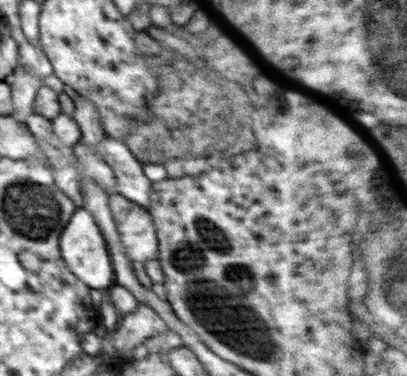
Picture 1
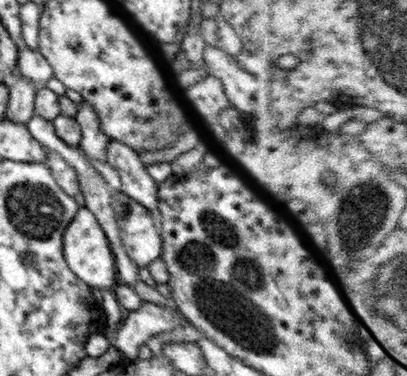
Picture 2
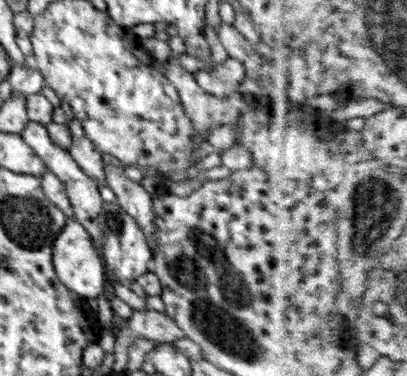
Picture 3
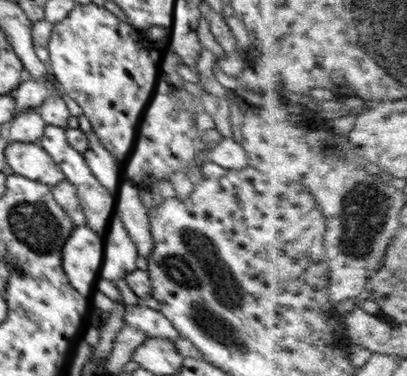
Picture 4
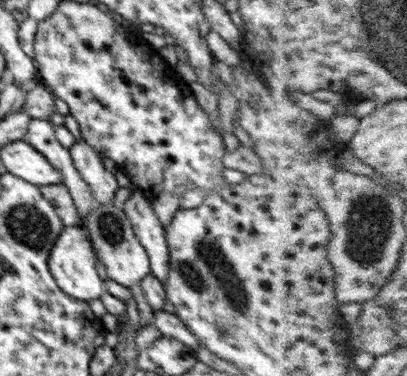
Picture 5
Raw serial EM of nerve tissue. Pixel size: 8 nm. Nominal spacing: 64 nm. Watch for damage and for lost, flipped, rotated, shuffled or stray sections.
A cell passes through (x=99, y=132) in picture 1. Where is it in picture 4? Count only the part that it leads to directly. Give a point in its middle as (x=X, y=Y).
(x=103, y=165)

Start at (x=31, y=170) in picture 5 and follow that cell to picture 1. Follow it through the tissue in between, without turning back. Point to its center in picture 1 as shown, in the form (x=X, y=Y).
(x=4, y=134)

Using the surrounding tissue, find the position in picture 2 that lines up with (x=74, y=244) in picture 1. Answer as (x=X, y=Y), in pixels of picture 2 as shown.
(x=77, y=242)

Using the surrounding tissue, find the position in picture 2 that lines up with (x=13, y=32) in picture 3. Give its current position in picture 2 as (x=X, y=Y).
(x=20, y=25)

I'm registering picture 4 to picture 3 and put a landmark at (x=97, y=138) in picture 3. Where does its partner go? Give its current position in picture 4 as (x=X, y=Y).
(x=112, y=143)

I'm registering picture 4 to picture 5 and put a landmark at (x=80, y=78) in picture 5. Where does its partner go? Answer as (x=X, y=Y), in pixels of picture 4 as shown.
(x=96, y=83)

